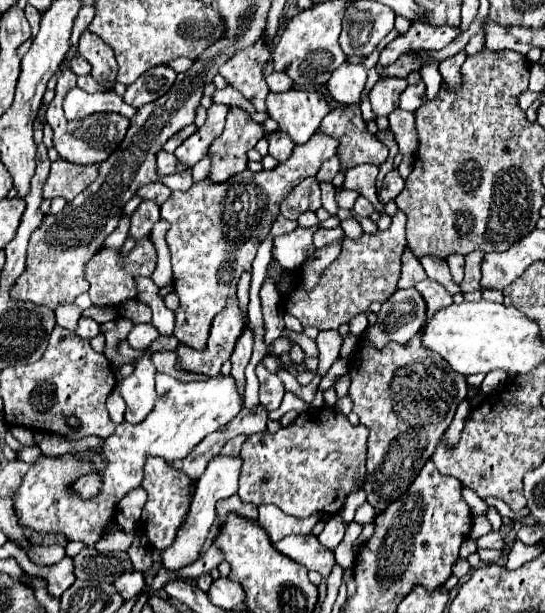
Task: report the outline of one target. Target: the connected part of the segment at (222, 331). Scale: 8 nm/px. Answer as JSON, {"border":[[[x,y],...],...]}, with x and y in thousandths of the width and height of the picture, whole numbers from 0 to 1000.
{"border":[[[435,491],[402,511],[391,520],[391,533],[380,553],[380,566],[372,573],[350,569],[347,563],[325,563],[325,602],[336,608],[372,608],[372,612],[402,612],[406,595],[424,582],[428,563],[450,533],[446,511],[435,501]]]}

